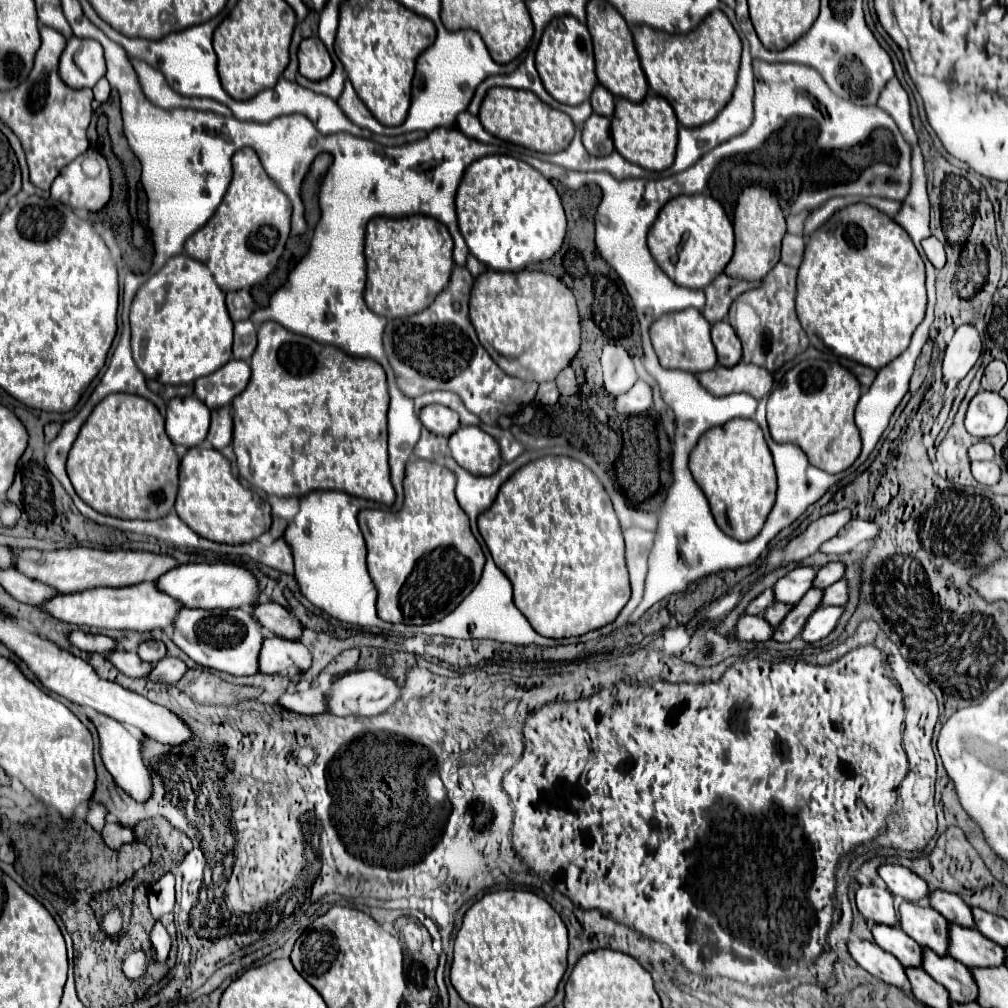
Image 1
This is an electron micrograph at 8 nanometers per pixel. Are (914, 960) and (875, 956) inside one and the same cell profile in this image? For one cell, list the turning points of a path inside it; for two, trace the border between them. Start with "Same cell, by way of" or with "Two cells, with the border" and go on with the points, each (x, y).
Two cells, with the border (872, 940), (880, 948), (896, 956), (902, 963), (902, 966), (905, 967)

